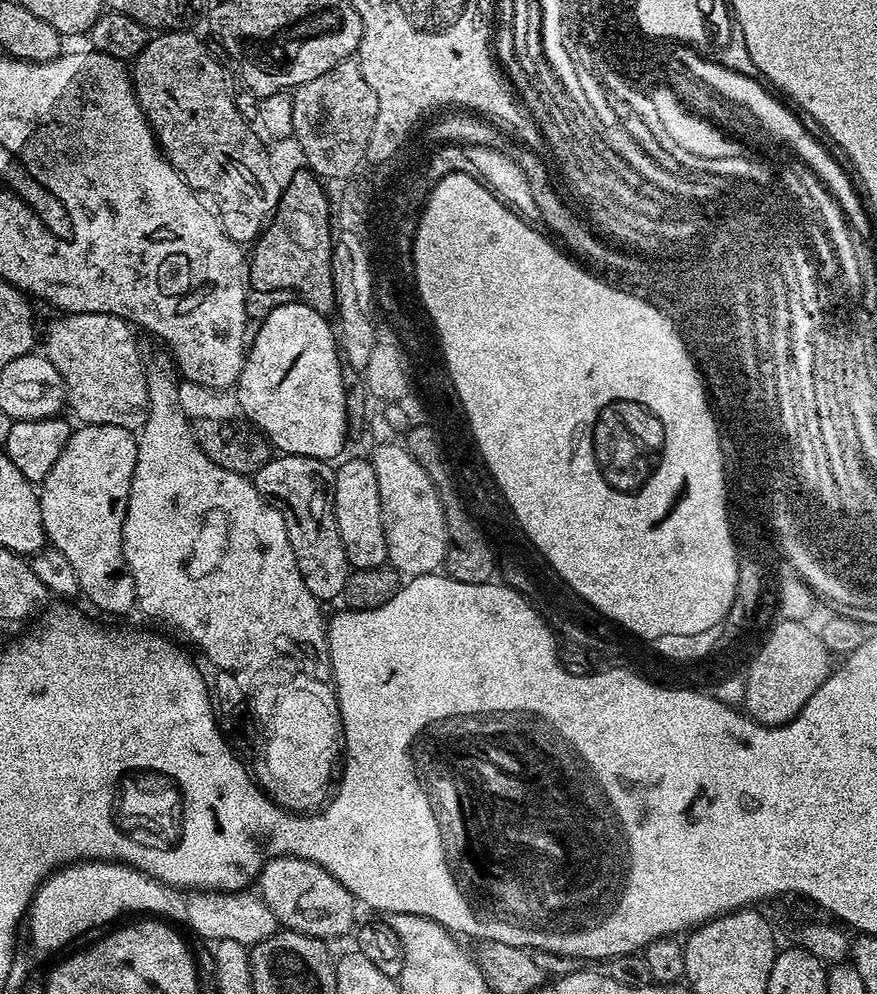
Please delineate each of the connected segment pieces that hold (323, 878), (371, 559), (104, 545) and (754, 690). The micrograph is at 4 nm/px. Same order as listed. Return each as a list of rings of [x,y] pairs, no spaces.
[[[296,856],[275,857],[260,872],[259,884],[259,895],[264,897],[266,906],[270,906],[276,915],[277,925],[289,932],[301,932],[332,942],[335,936],[344,936],[348,931],[351,933],[357,923],[358,904],[350,890],[346,890],[346,886],[342,886],[342,882],[338,882],[338,878],[334,878],[325,868],[309,860],[300,860]]]
[[[371,459],[348,460],[335,469],[336,482],[332,489],[336,503],[336,521],[346,558],[353,569],[382,568],[388,558],[386,534],[382,526],[382,506],[378,498],[378,478]]]
[[[122,426],[77,427],[38,488],[47,543],[62,550],[89,602],[112,616],[138,604],[134,578],[124,563],[124,515],[138,458],[136,441],[137,437]]]
[[[786,623],[781,632],[768,640],[766,655],[747,665],[743,707],[747,715],[768,728],[789,724],[828,681],[830,651],[819,635],[815,631],[812,633],[808,627],[807,623]]]

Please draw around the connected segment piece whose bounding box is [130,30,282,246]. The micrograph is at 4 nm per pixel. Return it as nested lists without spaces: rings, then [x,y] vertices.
[[[164,30],[153,35],[149,39],[148,45],[137,54],[135,60],[131,61],[130,75],[132,88],[136,91],[136,97],[144,111],[144,117],[152,127],[152,133],[156,136],[156,143],[160,145],[164,157],[172,163],[174,170],[178,170],[178,174],[193,190],[205,197],[212,196],[211,203],[220,217],[220,224],[224,227],[225,234],[241,246],[251,245],[256,237],[263,232],[265,224],[271,220],[272,213],[276,210],[276,203],[280,200],[282,188],[279,183],[276,185],[276,172],[272,169],[271,162],[268,161],[268,152],[264,149],[263,142],[256,137],[257,129],[249,121],[244,120],[240,111],[236,109],[233,89],[228,89],[228,84],[224,81],[223,66],[208,53],[207,46],[192,33],[192,30]]]

